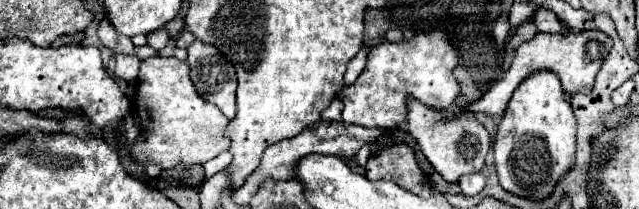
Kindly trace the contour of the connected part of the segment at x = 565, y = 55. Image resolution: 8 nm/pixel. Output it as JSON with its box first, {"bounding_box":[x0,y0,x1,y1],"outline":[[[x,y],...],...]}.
{"bounding_box":[468,30,612,116],"outline":[[[580,30],[580,32],[568,32],[568,34],[544,34],[538,32],[532,40],[524,42],[518,50],[516,50],[516,58],[512,62],[512,66],[508,68],[506,76],[502,80],[498,80],[496,84],[490,86],[490,90],[474,104],[468,106],[468,110],[472,112],[482,112],[486,116],[500,116],[506,110],[508,100],[512,98],[514,88],[532,72],[536,70],[554,70],[560,80],[562,80],[562,90],[566,94],[590,94],[592,86],[594,86],[594,78],[602,66],[602,58],[606,58],[606,54],[610,52],[612,46],[612,38],[602,34],[600,30]]]}

